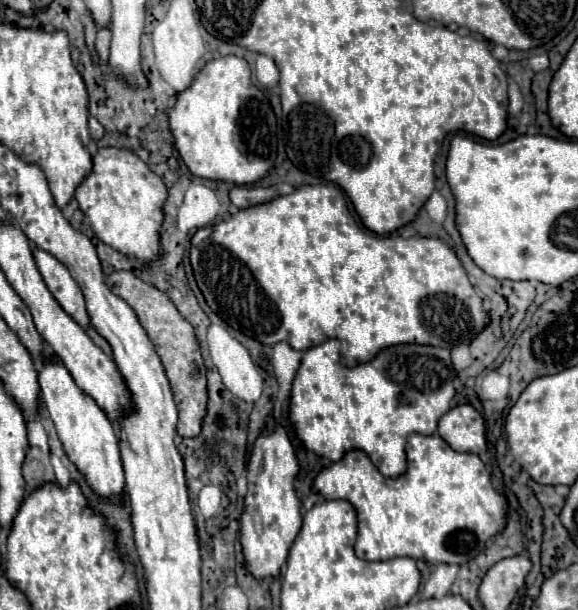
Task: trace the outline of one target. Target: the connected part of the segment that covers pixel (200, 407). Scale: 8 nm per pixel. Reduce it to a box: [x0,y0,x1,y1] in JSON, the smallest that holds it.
[107,270,207,438]

